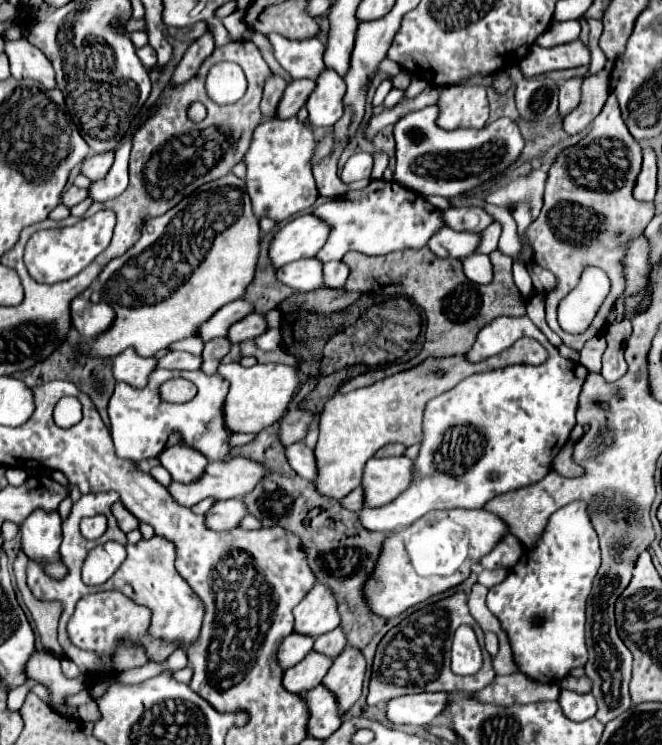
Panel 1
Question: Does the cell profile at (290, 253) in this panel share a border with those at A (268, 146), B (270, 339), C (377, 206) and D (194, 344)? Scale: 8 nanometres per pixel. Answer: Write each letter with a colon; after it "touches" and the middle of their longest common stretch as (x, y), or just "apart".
A: touches (295, 215)
B: apart
C: touches (324, 223)
D: apart

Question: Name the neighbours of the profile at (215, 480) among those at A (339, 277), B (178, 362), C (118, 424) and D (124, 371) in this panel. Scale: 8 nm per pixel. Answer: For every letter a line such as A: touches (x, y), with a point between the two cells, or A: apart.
A: apart
B: apart
C: touches (218, 460)
D: apart

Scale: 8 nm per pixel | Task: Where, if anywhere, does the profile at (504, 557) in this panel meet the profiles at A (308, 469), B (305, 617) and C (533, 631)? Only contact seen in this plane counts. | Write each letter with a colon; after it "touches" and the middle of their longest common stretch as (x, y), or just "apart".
A: apart
B: apart
C: touches (518, 560)

